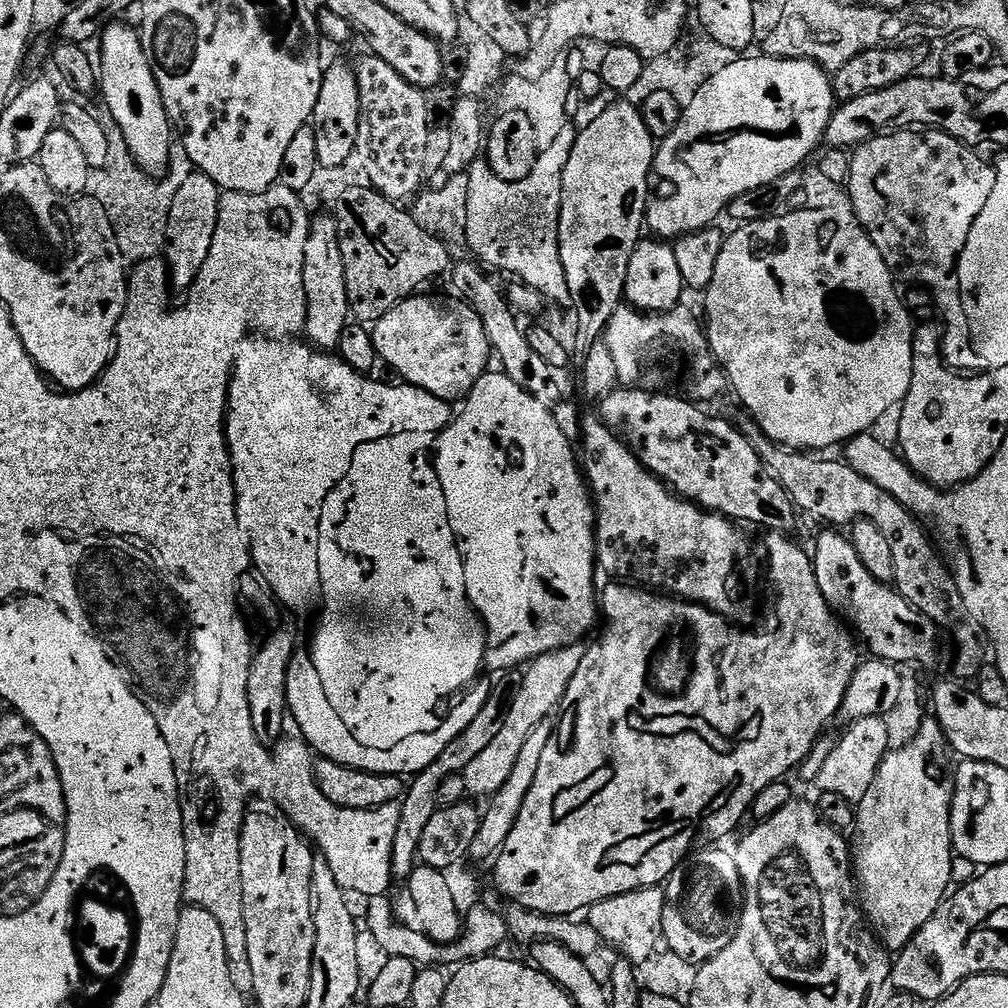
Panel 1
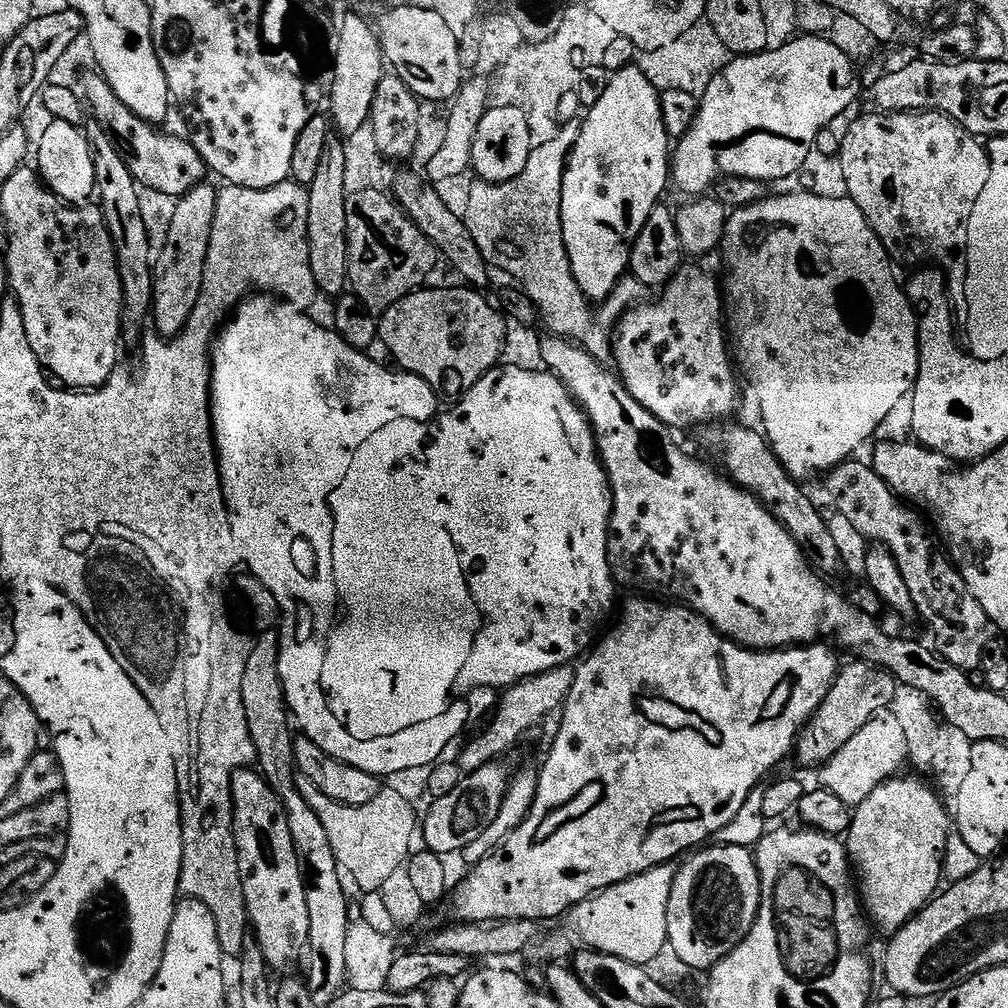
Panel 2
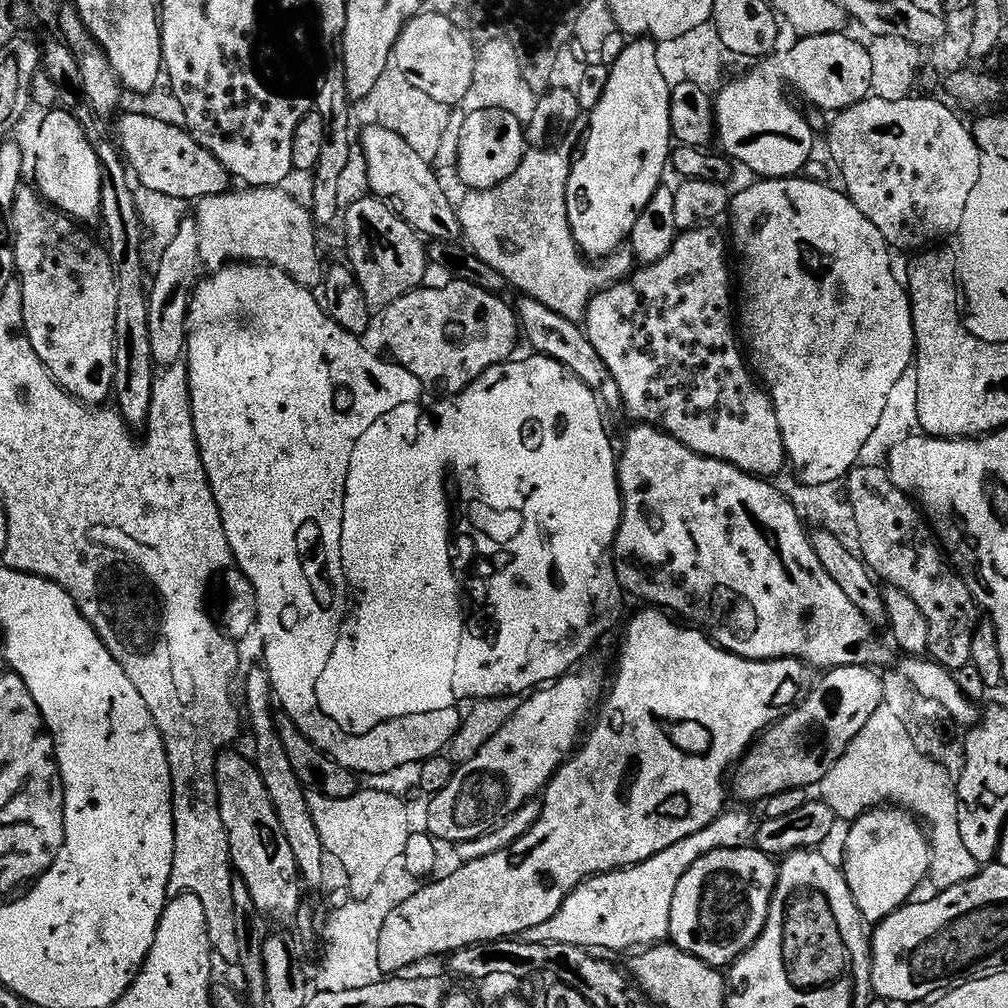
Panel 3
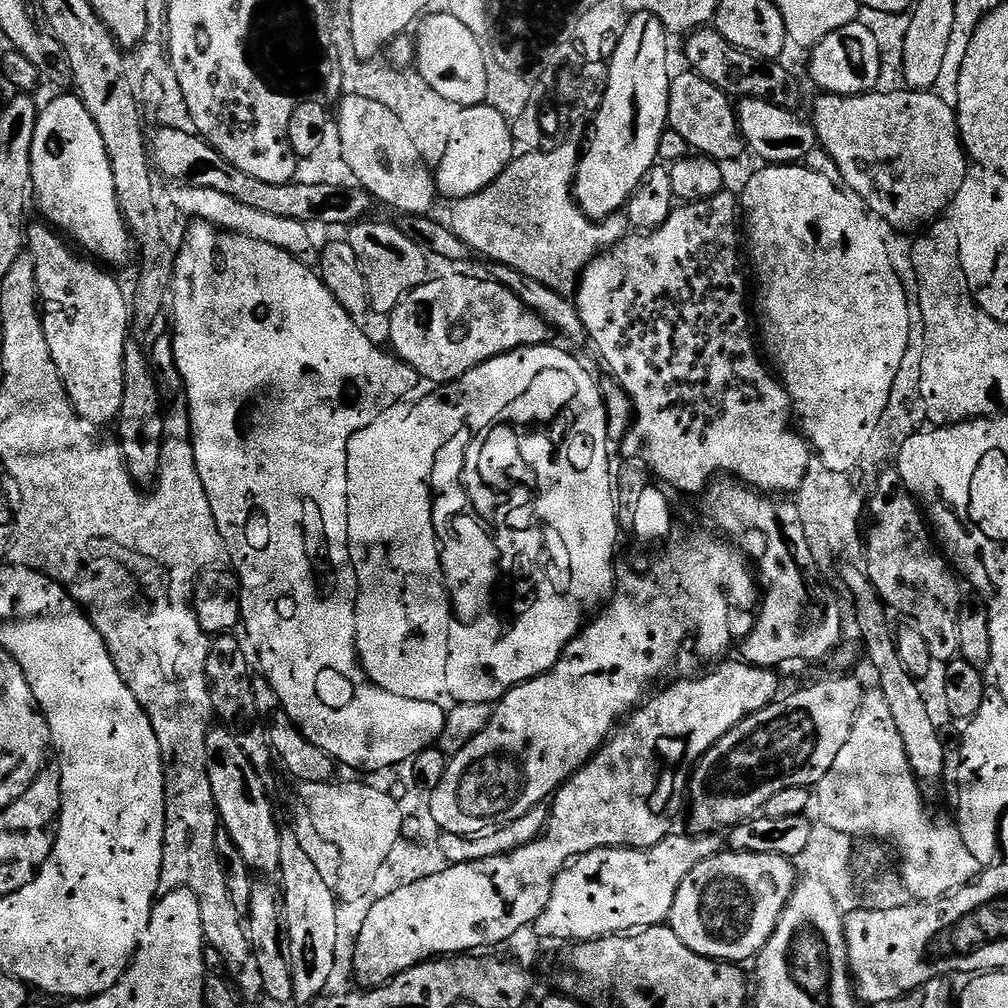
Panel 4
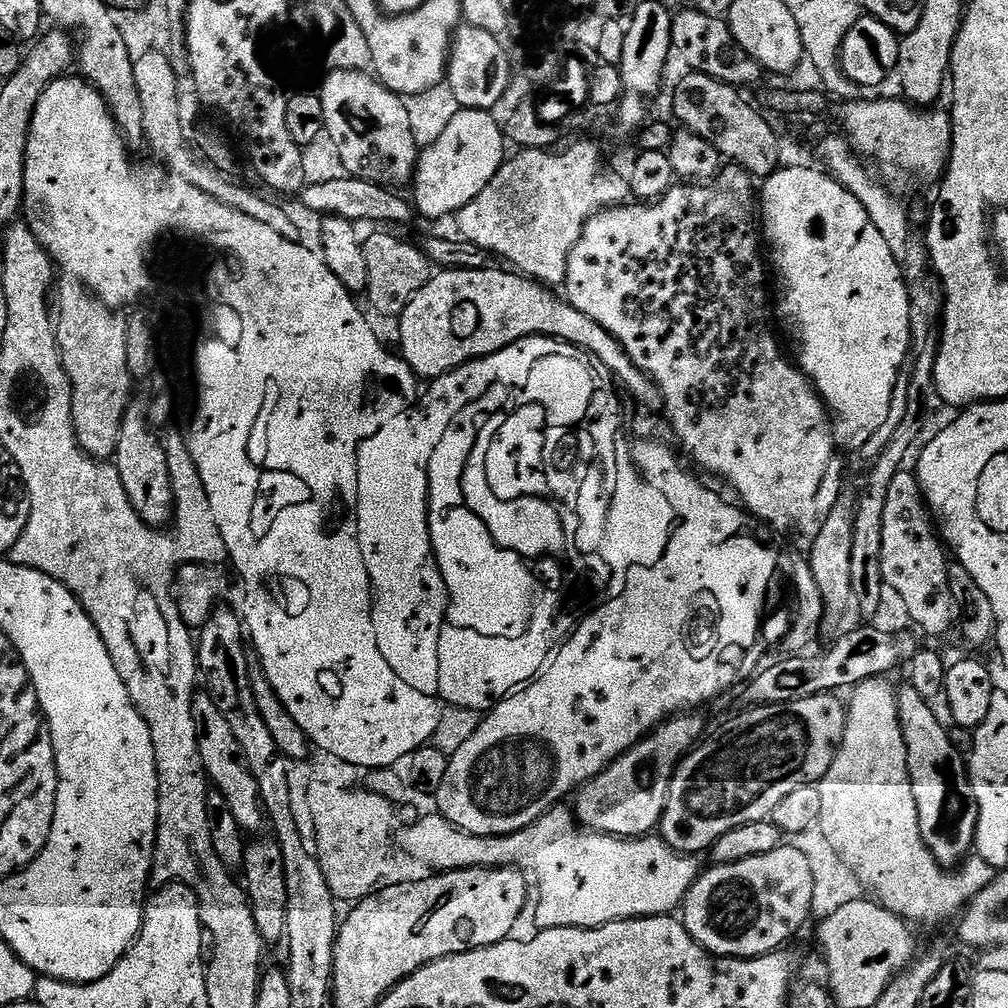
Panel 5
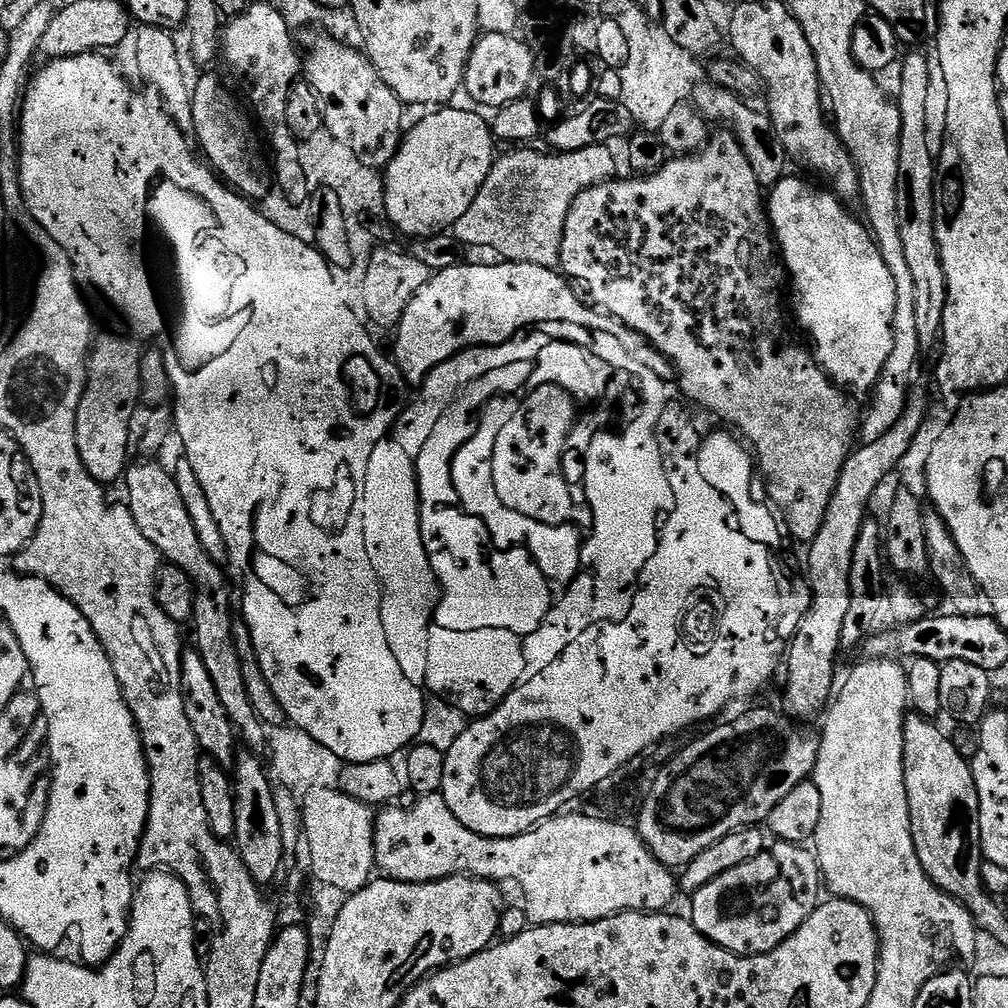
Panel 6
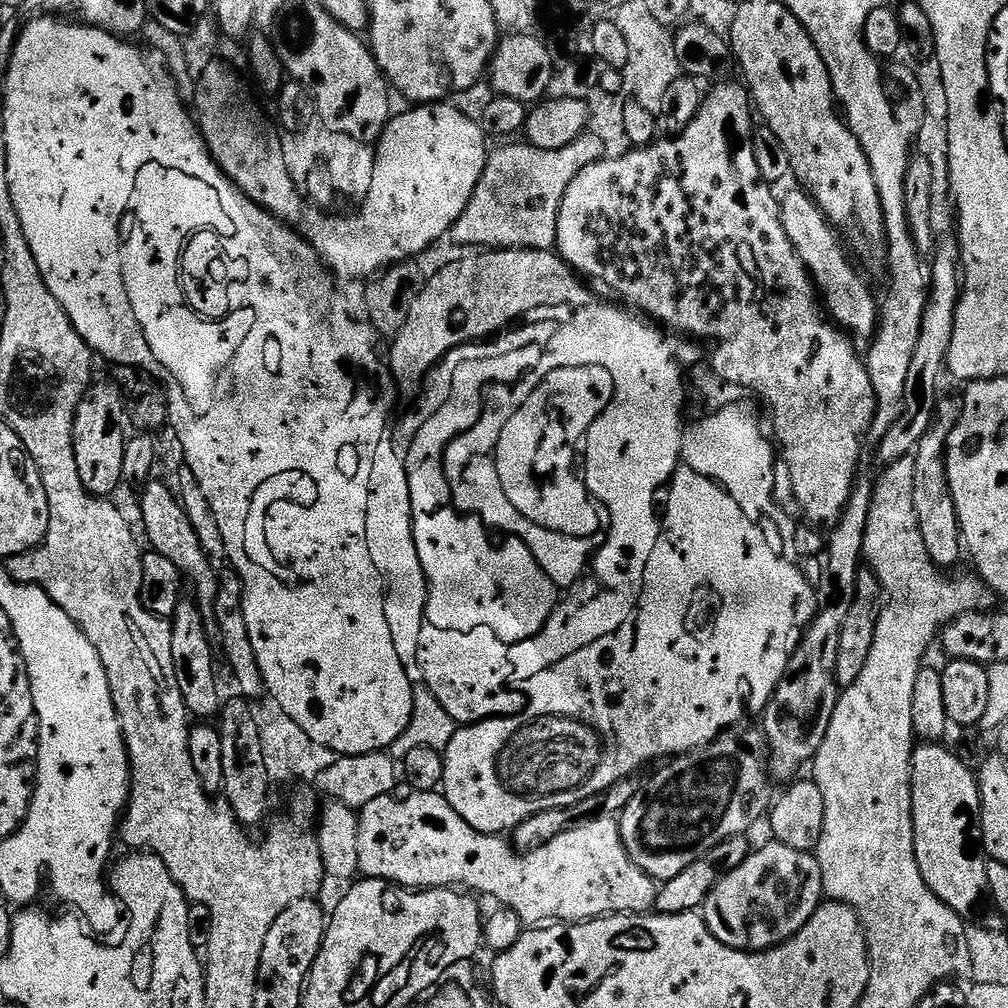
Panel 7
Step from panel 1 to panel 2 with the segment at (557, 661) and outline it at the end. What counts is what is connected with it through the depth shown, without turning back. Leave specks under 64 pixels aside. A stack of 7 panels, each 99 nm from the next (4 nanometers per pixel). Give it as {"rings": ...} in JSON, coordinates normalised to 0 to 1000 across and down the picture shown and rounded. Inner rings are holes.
{"rings":[[[561,661],[542,665],[533,671],[527,671],[514,679],[508,680],[499,688],[496,699],[488,710],[488,715],[457,744],[454,757],[460,768],[474,764],[483,758],[493,757],[531,718],[536,718],[548,705],[553,703],[563,694],[565,685],[569,681],[571,663]]]}

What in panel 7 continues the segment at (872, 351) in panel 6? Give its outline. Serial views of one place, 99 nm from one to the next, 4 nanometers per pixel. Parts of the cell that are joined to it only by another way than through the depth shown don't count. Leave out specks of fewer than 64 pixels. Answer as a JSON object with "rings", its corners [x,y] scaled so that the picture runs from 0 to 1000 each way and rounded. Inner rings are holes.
{"rings":[[[797,188],[789,189],[774,202],[774,219],[784,240],[789,244],[795,260],[802,265],[802,273],[815,295],[820,313],[850,338],[864,338],[871,324],[871,294],[869,298],[864,284],[852,274],[854,271],[850,263],[843,257],[833,235],[817,217],[806,195]]]}

